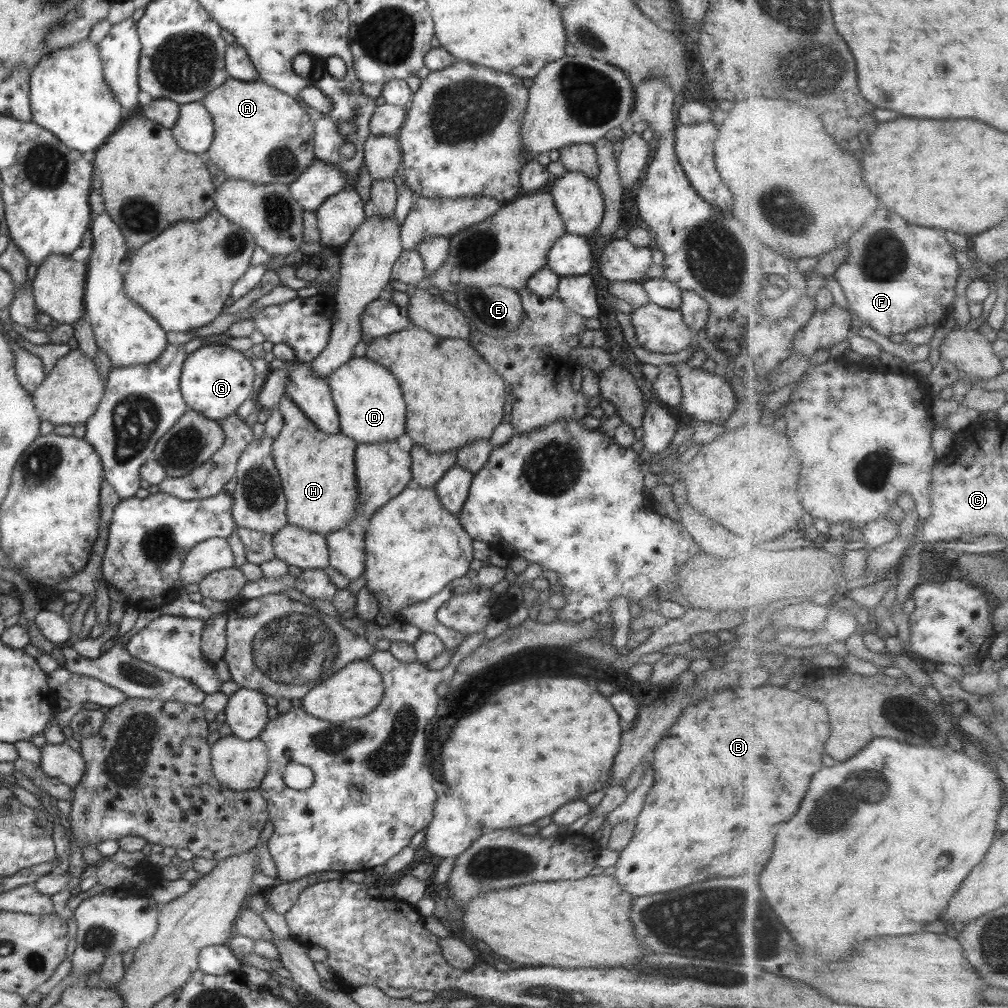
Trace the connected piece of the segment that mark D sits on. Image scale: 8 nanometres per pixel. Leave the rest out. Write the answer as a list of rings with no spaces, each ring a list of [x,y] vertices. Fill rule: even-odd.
[[[354,357],[327,379],[338,411],[340,432],[357,443],[394,441],[406,433],[406,406],[396,378],[384,366],[364,357]]]

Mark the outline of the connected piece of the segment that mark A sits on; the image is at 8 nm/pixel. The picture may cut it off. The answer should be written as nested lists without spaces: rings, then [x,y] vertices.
[[[229,76],[200,102],[212,117],[215,131],[214,142],[206,154],[209,162],[218,166],[227,178],[289,185],[315,162],[315,131],[310,117],[297,99],[260,78],[244,82]]]

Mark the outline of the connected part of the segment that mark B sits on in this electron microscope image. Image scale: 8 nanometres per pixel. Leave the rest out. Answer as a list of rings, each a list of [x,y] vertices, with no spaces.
[[[762,686],[762,690],[724,690],[700,704],[686,706],[678,724],[674,724],[668,730],[666,738],[662,738],[662,742],[655,746],[654,754],[649,754],[649,756],[654,756],[652,768],[656,770],[656,780],[654,780],[656,784],[650,788],[650,792],[646,796],[644,810],[640,812],[640,816],[636,820],[638,824],[635,826],[630,842],[624,850],[619,852],[619,860],[615,864],[616,870],[612,874],[619,885],[632,896],[646,896],[646,894],[678,890],[678,888],[690,886],[694,882],[706,880],[710,876],[724,876],[724,878],[726,876],[748,876],[748,874],[756,876],[756,874],[764,872],[764,868],[768,866],[770,858],[776,852],[776,838],[780,832],[778,826],[790,822],[798,814],[804,798],[810,792],[814,774],[824,768],[826,742],[832,736],[832,724],[830,724],[832,717],[828,710],[829,706],[820,700],[806,698],[804,694],[794,694],[794,690],[778,690],[776,686]]]

